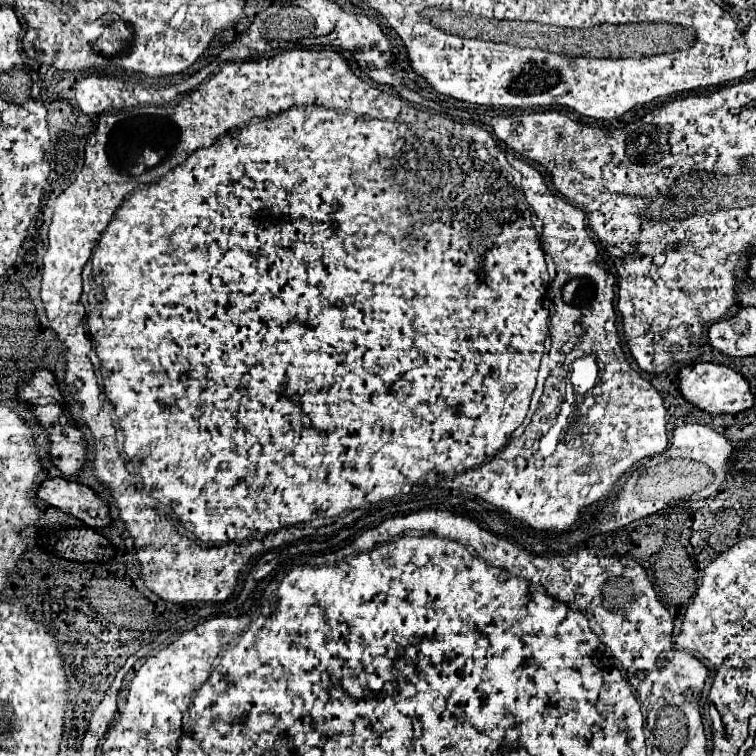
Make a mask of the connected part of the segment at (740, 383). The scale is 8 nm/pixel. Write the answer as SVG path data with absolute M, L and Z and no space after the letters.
M695 362L695 364L683 366L677 372L677 382L679 382L679 390L685 402L689 402L691 406L707 414L737 414L737 412L751 408L755 402L755 396L751 394L747 380L735 370L721 366L721 364Z

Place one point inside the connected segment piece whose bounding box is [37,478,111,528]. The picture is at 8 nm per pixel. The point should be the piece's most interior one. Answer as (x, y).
(71, 497)

